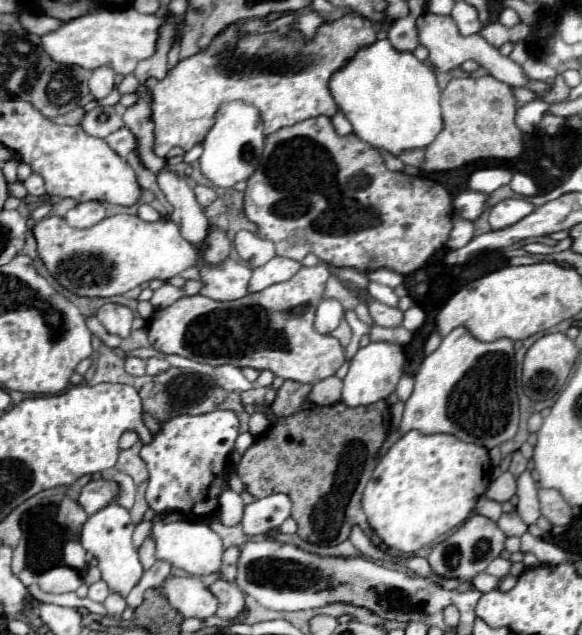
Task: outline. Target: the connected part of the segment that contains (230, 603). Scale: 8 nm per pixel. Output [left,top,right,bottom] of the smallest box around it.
[211,579,245,619]

